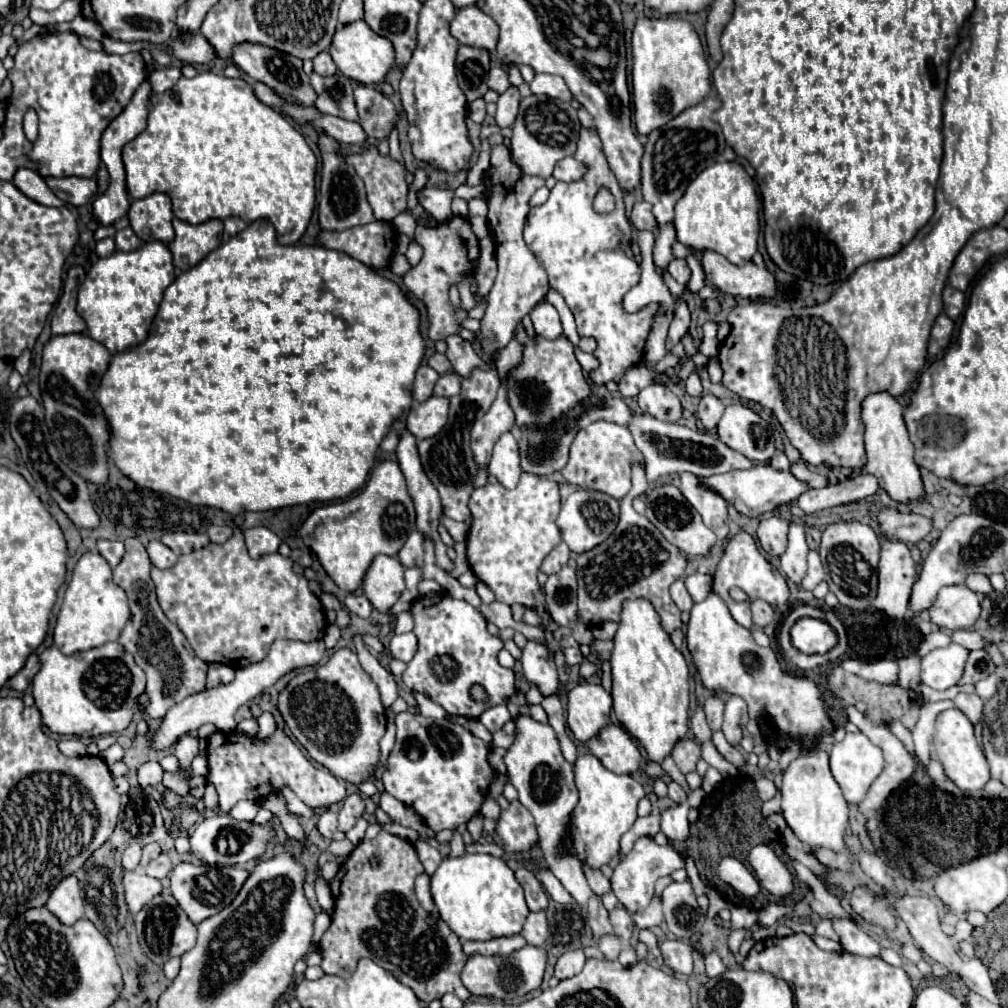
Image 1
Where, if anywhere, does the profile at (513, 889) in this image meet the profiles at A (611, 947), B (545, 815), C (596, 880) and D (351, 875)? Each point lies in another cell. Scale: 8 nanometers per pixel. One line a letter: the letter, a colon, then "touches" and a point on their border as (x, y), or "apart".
A: apart
B: apart
C: apart
D: touches (451, 929)

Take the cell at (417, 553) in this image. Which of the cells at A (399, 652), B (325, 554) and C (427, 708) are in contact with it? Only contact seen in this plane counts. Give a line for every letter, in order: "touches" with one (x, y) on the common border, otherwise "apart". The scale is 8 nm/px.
A: apart
B: touches (404, 542)
C: apart

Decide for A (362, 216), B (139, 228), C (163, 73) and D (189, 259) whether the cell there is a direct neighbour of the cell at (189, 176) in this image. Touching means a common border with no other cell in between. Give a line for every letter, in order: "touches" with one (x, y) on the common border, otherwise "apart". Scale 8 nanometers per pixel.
A: touches (317, 198)
B: touches (158, 192)
C: touches (168, 88)
D: touches (199, 223)

